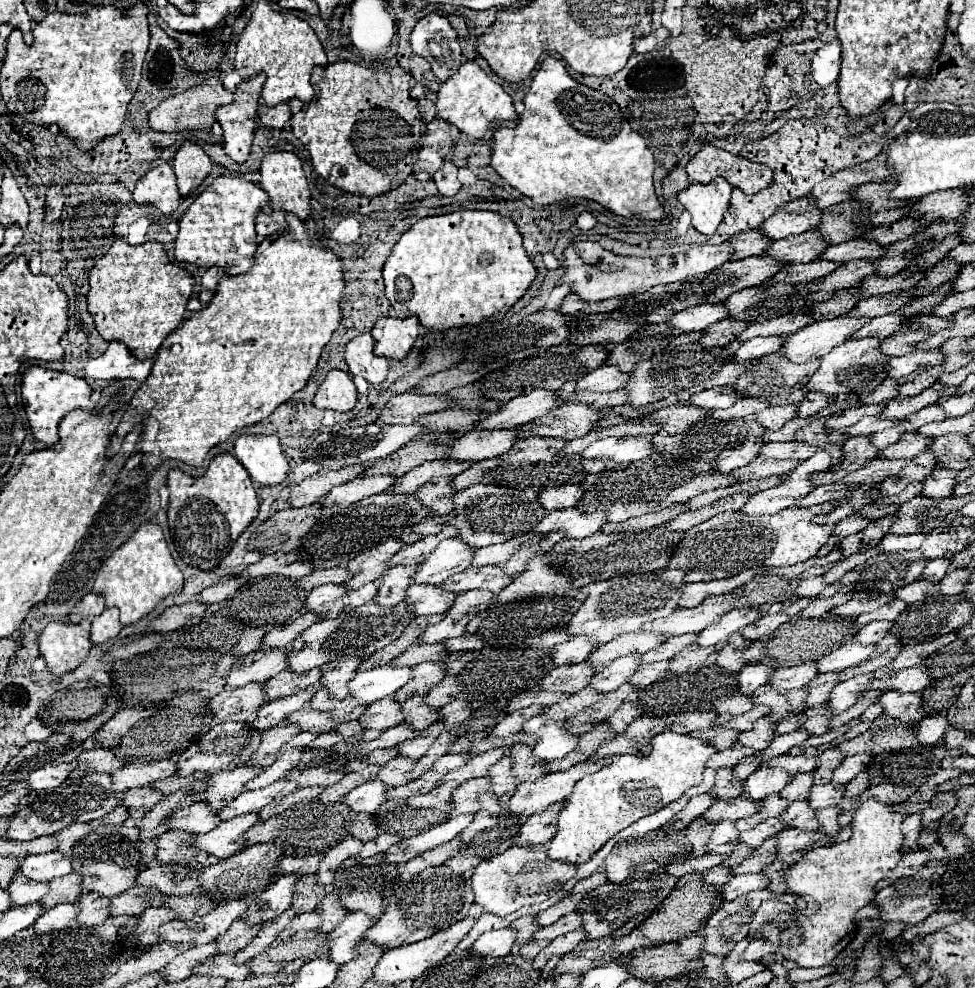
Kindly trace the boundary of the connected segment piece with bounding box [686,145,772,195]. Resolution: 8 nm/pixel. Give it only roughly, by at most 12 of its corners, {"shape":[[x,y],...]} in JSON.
{"shape":[[702,145],[686,165],[694,183],[724,177],[748,195],[770,187],[766,165]]}

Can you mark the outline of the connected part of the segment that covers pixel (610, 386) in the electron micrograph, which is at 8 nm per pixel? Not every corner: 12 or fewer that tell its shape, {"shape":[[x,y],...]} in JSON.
{"shape":[[604,365],[576,381],[578,391],[618,391],[630,375]]}

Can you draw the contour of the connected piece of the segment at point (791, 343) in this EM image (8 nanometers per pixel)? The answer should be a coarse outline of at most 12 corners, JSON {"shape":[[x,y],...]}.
{"shape":[[848,315],[788,335],[780,353],[792,363],[830,353],[868,319]]}

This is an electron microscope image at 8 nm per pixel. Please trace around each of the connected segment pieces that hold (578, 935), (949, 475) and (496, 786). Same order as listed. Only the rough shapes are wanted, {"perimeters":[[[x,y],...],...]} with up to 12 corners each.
{"perimeters":[[[584,929],[554,939],[534,959],[534,969],[542,969],[554,955],[570,953],[586,941]],[[938,467],[926,477],[924,495],[954,495],[954,469]],[[512,759],[492,765],[488,779],[502,803],[518,787]]]}

